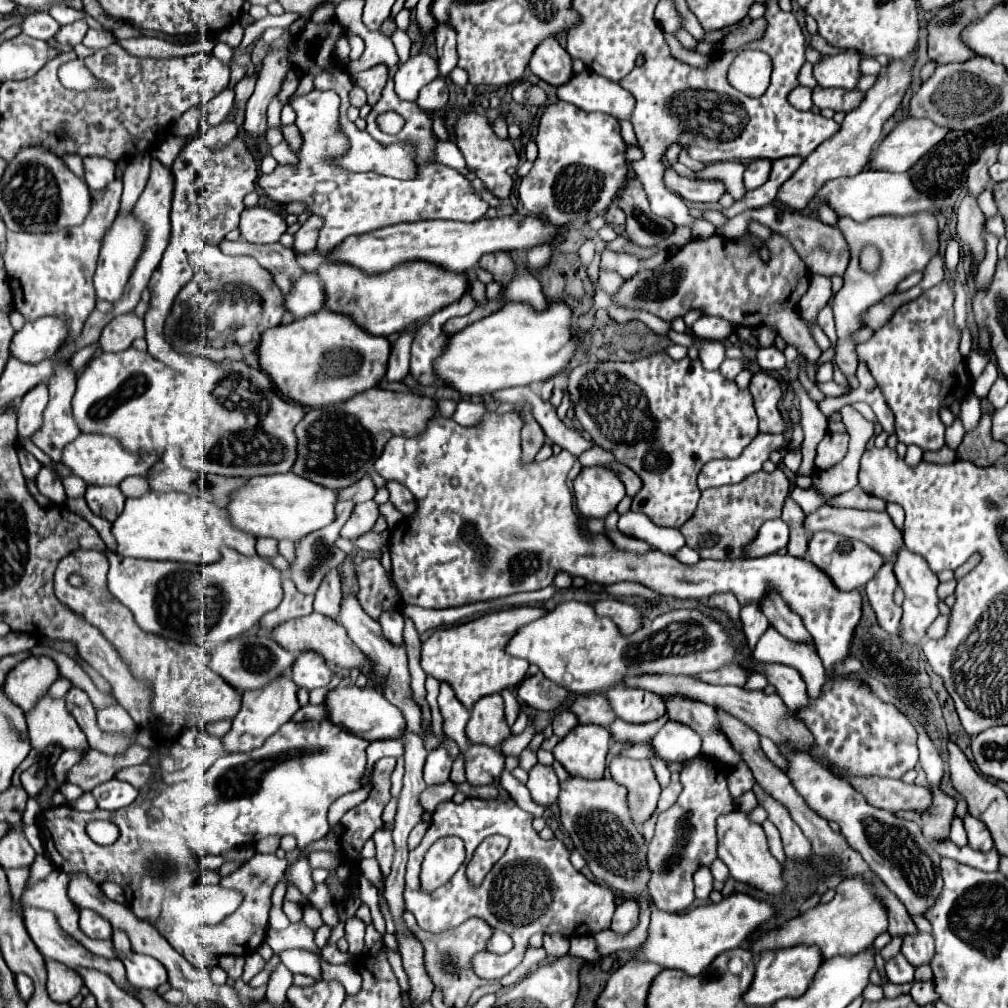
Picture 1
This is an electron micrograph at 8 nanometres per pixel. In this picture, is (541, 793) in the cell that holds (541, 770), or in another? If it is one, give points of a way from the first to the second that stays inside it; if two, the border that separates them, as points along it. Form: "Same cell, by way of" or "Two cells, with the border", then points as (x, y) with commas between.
Same cell, by way of (541, 782)

